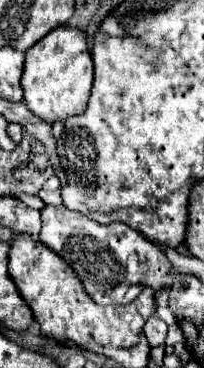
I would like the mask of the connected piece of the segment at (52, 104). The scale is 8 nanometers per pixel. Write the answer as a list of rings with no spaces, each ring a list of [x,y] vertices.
[[[61,26],[61,30],[51,30],[47,38],[27,52],[25,68],[21,76],[23,100],[27,108],[47,122],[67,120],[79,116],[87,108],[89,90],[93,84],[93,62],[85,36],[77,28]]]

